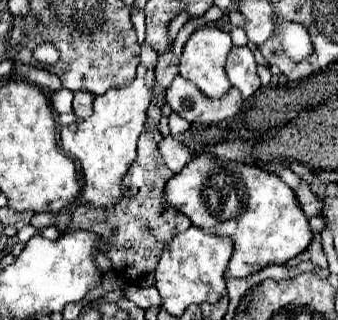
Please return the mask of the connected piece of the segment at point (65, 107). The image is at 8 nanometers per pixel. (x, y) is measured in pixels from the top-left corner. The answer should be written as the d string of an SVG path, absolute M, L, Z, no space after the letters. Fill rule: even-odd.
M67 89L57 91L57 93L53 93L51 101L53 101L53 107L57 113L73 113L73 107L71 107L73 93L71 91L67 91Z

